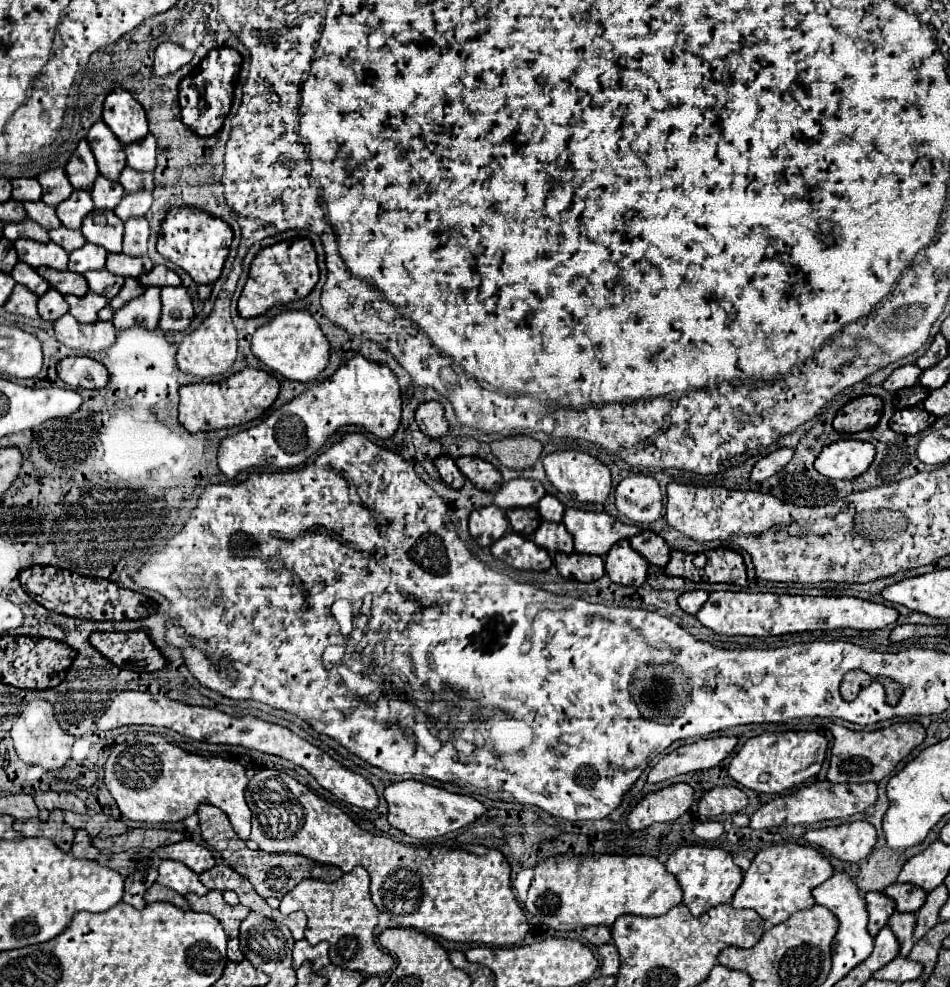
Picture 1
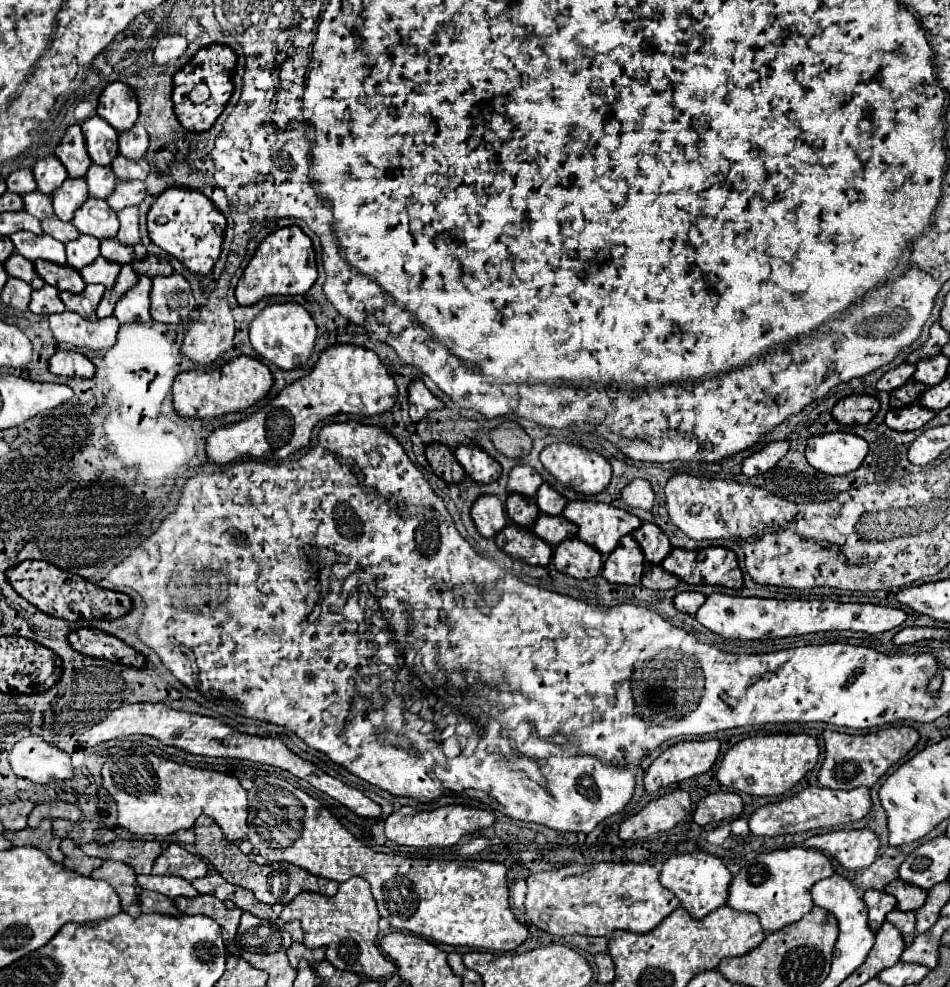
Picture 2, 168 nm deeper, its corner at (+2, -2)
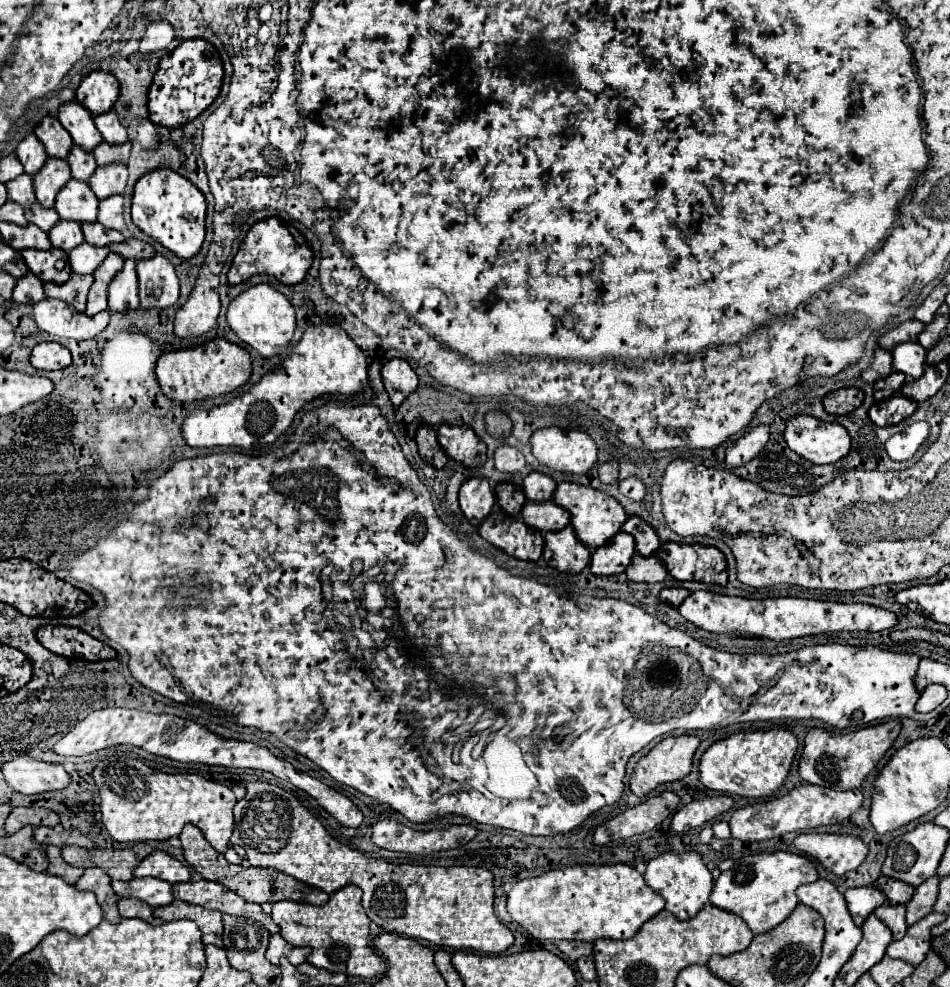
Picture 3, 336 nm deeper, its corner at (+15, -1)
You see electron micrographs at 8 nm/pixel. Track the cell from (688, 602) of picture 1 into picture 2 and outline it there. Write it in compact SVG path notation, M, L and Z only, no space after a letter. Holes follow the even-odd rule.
M685 591L685 593L679 593L675 597L675 607L683 613L689 613L689 615L695 615L695 611L705 603L705 595L703 593L695 593L695 591Z

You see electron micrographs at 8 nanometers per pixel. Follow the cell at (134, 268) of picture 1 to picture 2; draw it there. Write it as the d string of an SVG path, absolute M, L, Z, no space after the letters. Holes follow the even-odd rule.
M101 239L101 255L105 259L113 259L119 265L133 263L133 259L135 259L133 249L129 245L123 245L117 239Z

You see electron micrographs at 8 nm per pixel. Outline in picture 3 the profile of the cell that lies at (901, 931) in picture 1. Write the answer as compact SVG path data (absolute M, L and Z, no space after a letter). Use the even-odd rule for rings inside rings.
M882 904L880 908L874 910L874 916L878 920L882 920L892 930L894 940L900 940L906 934L906 930L908 930L906 920L904 920L904 914L906 914L906 906L904 904L898 904L898 906Z

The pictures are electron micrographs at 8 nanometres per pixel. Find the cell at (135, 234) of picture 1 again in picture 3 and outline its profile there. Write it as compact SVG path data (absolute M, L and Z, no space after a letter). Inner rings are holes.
M120 194L110 196L110 198L100 202L100 206L98 206L98 222L102 226L108 226L110 230L124 232L126 224L124 224L124 218L122 218L122 196Z

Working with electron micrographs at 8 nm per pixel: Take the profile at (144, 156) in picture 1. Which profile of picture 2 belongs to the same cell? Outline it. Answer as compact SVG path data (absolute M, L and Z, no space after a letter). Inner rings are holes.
M139 123L127 131L119 133L119 153L127 159L143 159L149 147L149 135L145 131L145 127L141 127Z

